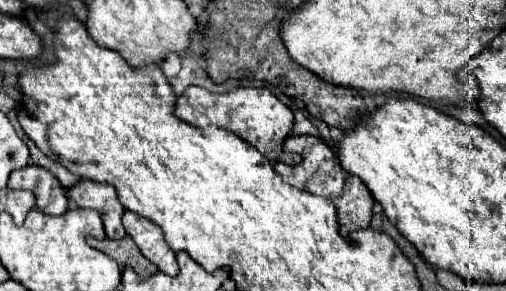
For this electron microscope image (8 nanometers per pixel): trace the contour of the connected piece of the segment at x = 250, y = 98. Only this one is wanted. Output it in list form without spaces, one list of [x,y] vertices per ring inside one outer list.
[[[188,86],[182,96],[176,100],[176,112],[180,120],[206,128],[210,124],[226,128],[240,138],[244,138],[248,144],[252,144],[258,152],[262,152],[270,162],[278,162],[282,154],[282,144],[292,132],[294,116],[286,104],[282,104],[274,94],[270,94],[266,88],[234,88],[224,94],[208,92],[200,86]]]

